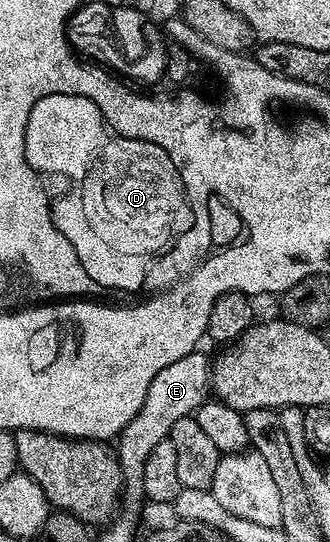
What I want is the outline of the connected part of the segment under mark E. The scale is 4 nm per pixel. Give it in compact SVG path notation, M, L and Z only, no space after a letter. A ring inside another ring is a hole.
M195 350L189 352L184 358L172 362L172 366L164 366L164 370L160 370L160 374L152 378L152 386L148 386L148 394L144 394L144 406L140 406L132 422L128 422L128 426L122 429L116 440L116 455L118 465L122 468L125 499L130 499L134 504L143 503L144 462L148 460L152 446L156 446L156 442L167 439L172 426L180 418L193 417L198 407L206 403L210 388L211 367L211 357L206 357L202 350Z

